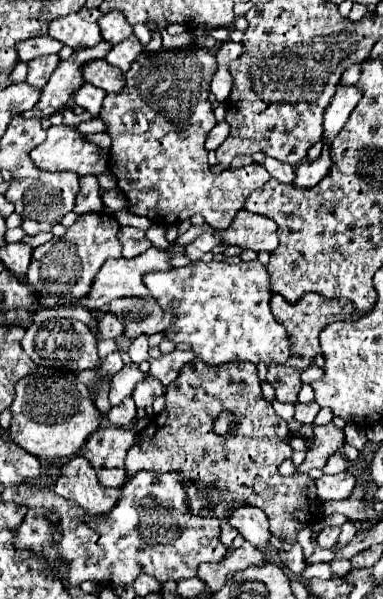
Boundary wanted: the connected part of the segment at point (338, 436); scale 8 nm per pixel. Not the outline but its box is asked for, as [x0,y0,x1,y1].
[297,424,345,474]

